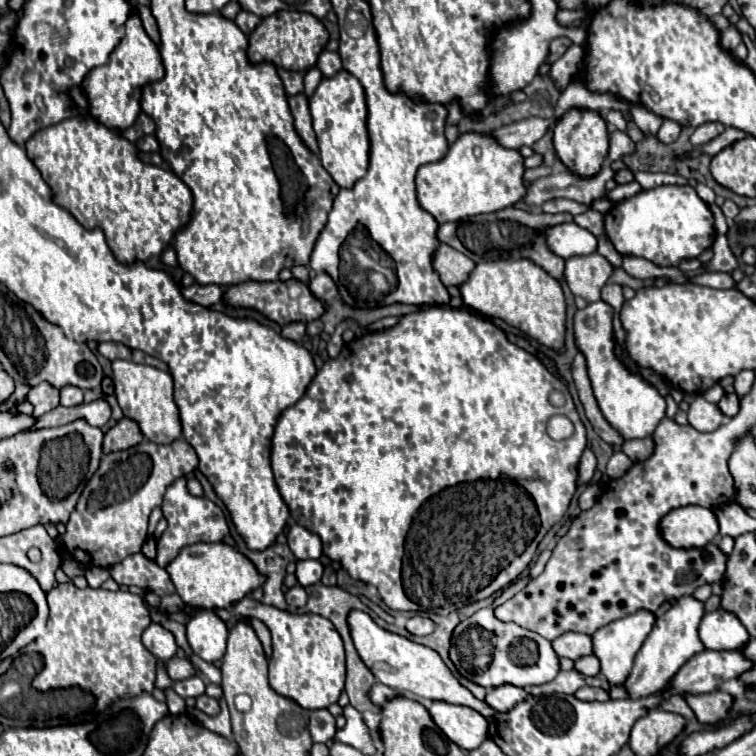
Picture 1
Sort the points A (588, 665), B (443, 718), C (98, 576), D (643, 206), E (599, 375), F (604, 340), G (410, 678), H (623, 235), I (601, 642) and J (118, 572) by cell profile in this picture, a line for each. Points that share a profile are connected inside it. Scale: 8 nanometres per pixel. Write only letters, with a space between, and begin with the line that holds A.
A
B
C
D H
E F
G
I
J

